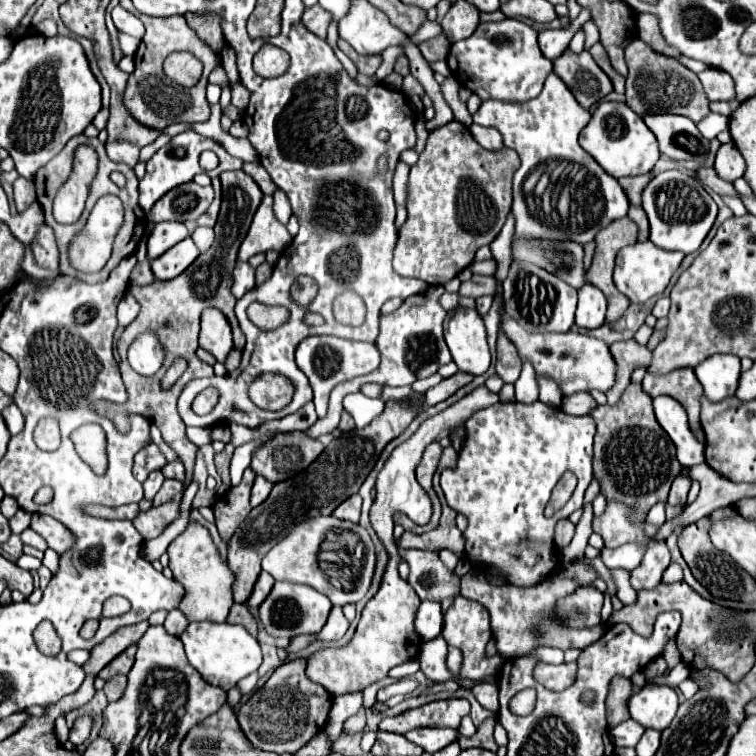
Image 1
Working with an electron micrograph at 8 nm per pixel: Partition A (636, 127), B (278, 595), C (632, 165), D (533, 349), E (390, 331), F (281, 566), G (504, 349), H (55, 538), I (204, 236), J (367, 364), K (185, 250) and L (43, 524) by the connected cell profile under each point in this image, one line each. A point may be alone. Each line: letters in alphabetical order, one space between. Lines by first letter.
A C
B
D
E
F
G
H L
I
J
K

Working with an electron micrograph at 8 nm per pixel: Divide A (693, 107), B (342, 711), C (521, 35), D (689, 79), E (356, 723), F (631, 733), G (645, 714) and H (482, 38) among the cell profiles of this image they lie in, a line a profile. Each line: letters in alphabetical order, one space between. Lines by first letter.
A D
B
C H
E
F
G

